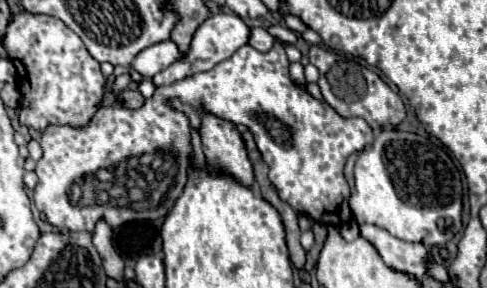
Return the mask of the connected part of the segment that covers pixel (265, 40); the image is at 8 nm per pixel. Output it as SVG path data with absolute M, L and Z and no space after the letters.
M251 27L251 37L249 37L249 45L251 47L255 47L257 51L267 51L267 49L271 49L273 43L275 43L275 37L269 35L267 29Z

